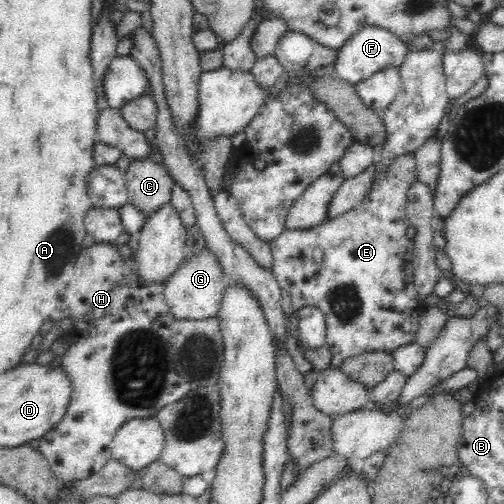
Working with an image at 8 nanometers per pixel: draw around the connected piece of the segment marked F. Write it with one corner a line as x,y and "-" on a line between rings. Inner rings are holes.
363,26
344,42
342,48
338,48
336,60
334,60
333,64
337,77
346,80
352,85
356,85
368,78
368,76
372,76
374,72
386,68
386,66
400,67
408,52
405,42
388,29

